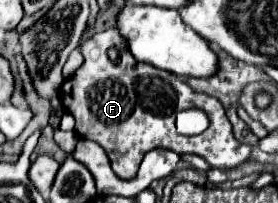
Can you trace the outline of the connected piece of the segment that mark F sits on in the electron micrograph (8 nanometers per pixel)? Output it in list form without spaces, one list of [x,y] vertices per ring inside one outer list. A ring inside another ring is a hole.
[[[110,27],[102,33],[96,33],[94,37],[86,39],[80,45],[80,51],[82,51],[84,63],[60,87],[62,107],[66,109],[66,113],[70,113],[76,119],[74,129],[76,129],[78,137],[96,141],[100,147],[104,147],[106,155],[110,159],[112,171],[120,179],[136,177],[144,153],[150,149],[156,149],[156,147],[170,149],[178,155],[198,155],[204,161],[208,161],[210,167],[218,167],[218,169],[232,169],[232,167],[242,165],[248,159],[250,147],[240,145],[234,139],[232,125],[230,125],[220,101],[210,97],[210,95],[194,95],[194,91],[190,91],[190,87],[186,87],[186,83],[178,75],[156,69],[148,63],[138,63],[134,59],[134,55],[130,55],[130,49],[126,47],[126,39],[118,37],[116,27]],[[184,109],[202,109],[204,113],[208,113],[210,115],[210,127],[204,133],[194,135],[194,137],[178,135],[174,121],[176,121],[176,113],[180,113]]]

